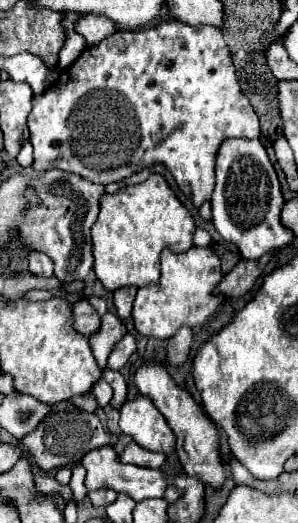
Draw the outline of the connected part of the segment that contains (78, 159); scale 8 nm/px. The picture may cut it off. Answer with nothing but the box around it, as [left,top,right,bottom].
[28,19,260,207]

